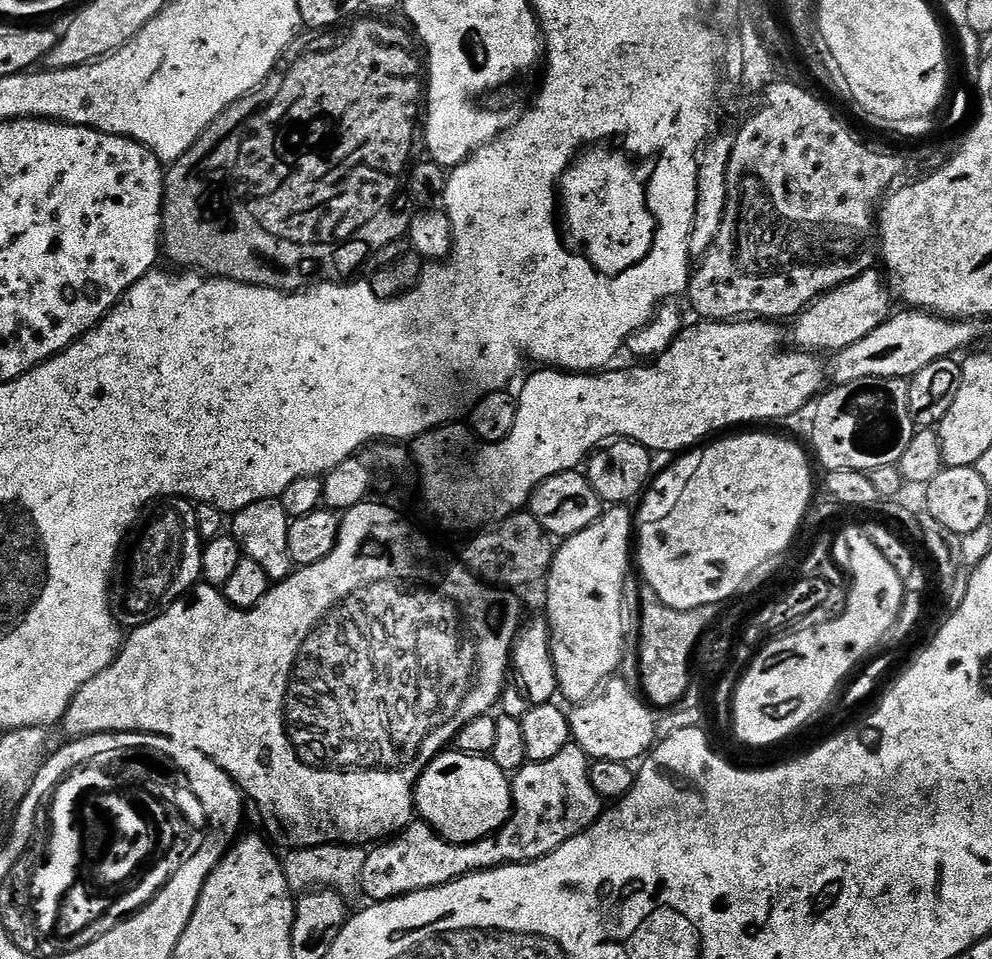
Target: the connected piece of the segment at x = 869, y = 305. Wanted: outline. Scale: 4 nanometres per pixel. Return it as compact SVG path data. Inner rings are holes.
M876 270L864 272L857 280L846 282L842 286L830 290L826 295L813 300L799 316L791 321L792 340L796 343L793 345L799 351L811 352L813 354L825 354L824 352L835 354L846 346L854 346L854 342L858 342L862 338L866 338L866 334L878 330L878 326L888 319L890 315L888 300L890 301L890 292L886 287L885 277Z

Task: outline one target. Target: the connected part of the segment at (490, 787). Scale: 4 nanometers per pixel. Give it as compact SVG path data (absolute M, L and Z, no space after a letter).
M445 750L439 756L435 756L431 762L424 767L424 773L417 778L416 787L414 789L414 812L423 823L427 824L436 835L443 840L449 840L452 844L469 844L475 840L481 840L498 831L508 821L508 816L512 812L512 785L509 777L494 763L488 756L471 756L465 752L457 752L455 750Z

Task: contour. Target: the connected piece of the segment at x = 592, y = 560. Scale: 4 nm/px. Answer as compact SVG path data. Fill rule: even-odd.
M612 506L607 510L601 511L598 519L590 526L586 526L586 530L582 530L578 534L567 537L563 541L564 544L555 549L552 564L548 567L548 575L546 577L546 585L548 584L548 601L545 602L544 608L548 611L546 615L546 623L548 625L548 642L552 648L552 662L554 670L556 671L556 686L561 697L572 700L571 702L579 702L581 700L588 700L594 695L596 689L604 683L605 680L613 679L617 675L616 667L620 664L620 659L624 656L624 627L626 621L622 614L622 602L626 595L624 589L624 579L628 576L628 556L630 560L630 545L634 540L634 516L629 509L624 506Z

